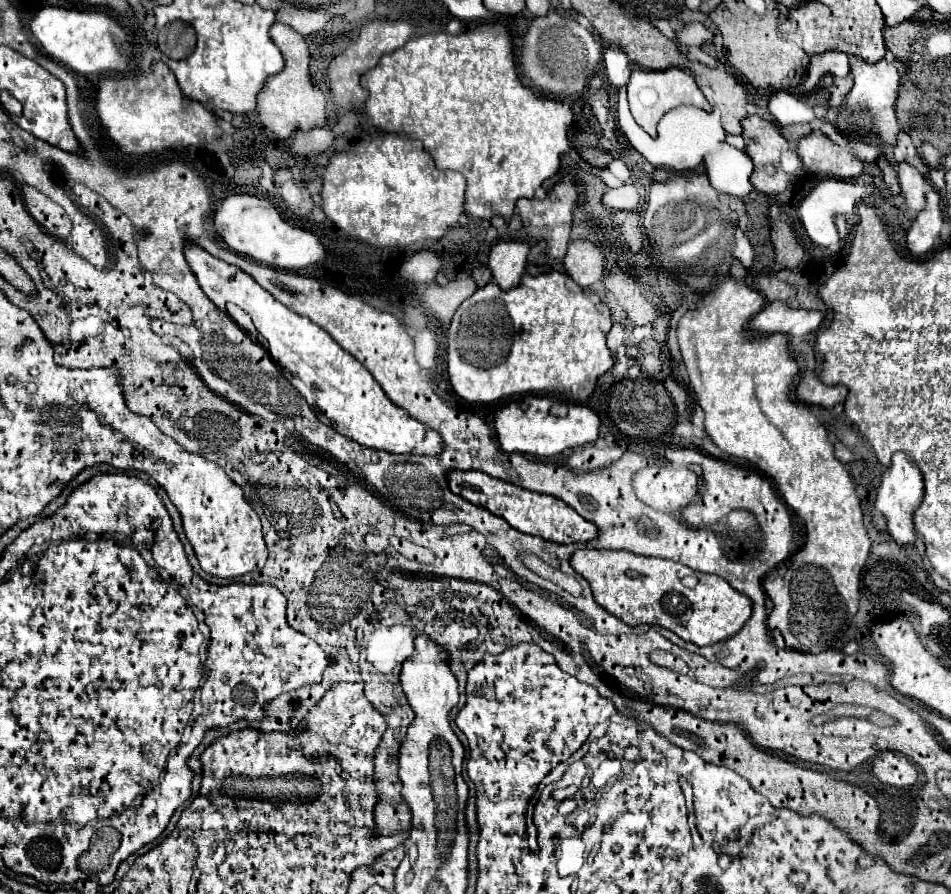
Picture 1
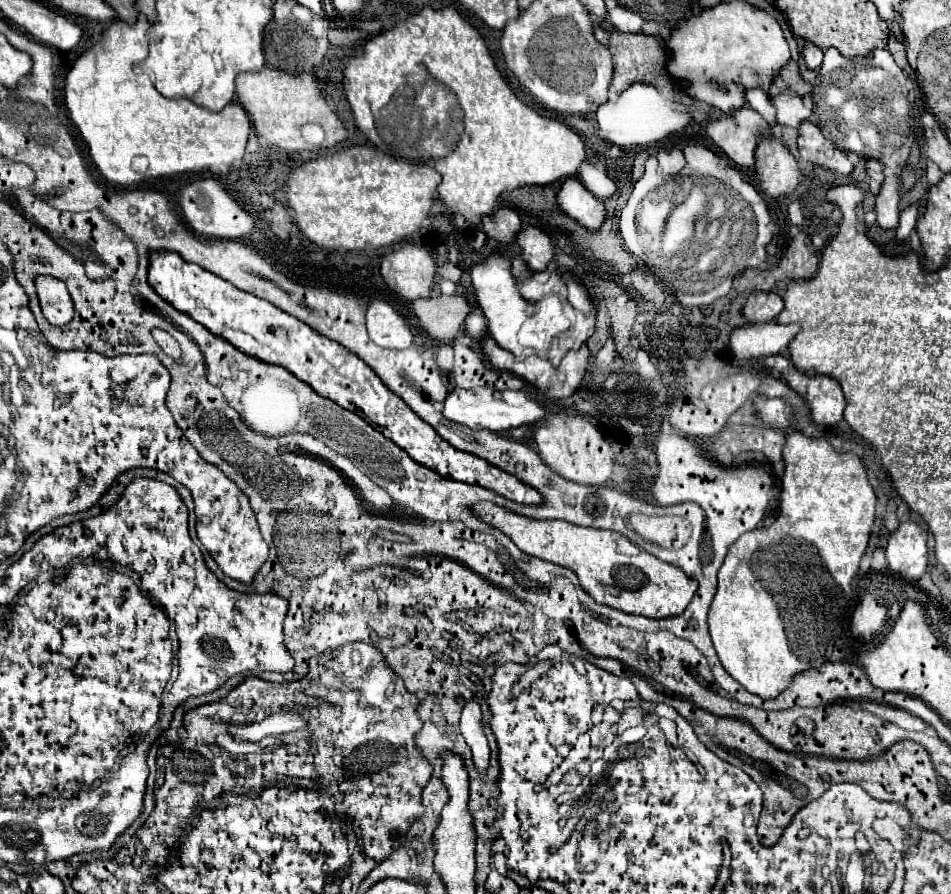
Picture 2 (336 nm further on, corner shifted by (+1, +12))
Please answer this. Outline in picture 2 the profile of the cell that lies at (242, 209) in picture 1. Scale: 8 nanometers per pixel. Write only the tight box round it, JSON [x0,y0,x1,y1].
[178,178,254,240]

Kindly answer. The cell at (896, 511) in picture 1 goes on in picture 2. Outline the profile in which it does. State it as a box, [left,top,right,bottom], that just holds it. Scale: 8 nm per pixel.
[886,520,928,582]

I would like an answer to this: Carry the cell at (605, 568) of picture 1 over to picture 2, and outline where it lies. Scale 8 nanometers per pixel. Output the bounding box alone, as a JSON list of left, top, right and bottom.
[472,500,698,618]

